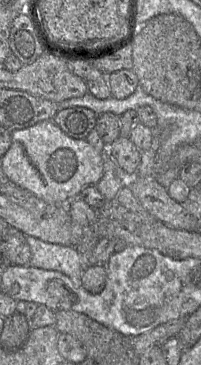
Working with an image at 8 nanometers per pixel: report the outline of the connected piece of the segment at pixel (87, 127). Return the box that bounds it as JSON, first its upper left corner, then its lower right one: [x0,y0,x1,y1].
[52,106,97,139]

